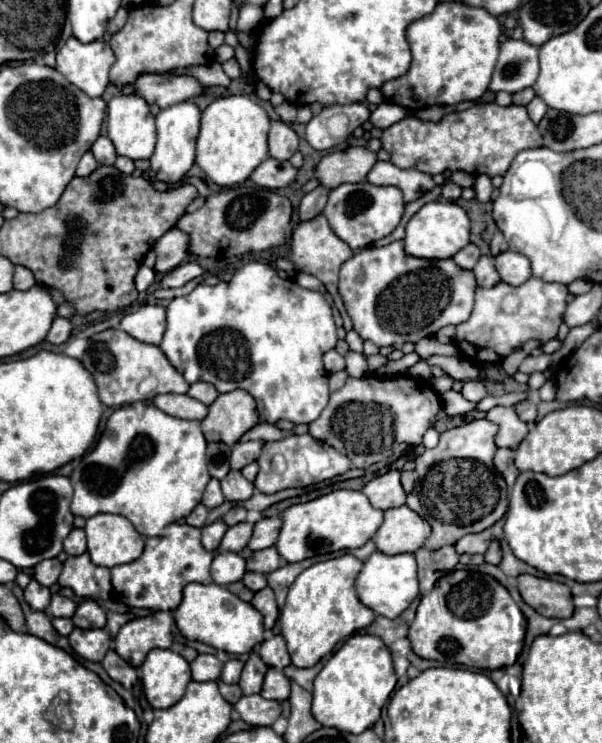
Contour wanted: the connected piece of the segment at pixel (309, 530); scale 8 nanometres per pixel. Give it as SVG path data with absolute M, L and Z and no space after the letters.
M338 489L314 501L288 507L282 513L282 521L284 525L280 529L276 549L284 561L296 563L296 561L322 555L322 553L362 547L368 539L372 539L372 535L382 525L384 511L374 509L362 491Z

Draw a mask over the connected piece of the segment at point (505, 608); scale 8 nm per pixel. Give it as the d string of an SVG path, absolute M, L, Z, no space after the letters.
M464 569L450 571L420 599L416 619L408 631L412 651L422 659L464 665L470 669L508 667L522 651L522 639L514 639L513 628L524 618L518 605L511 602L506 587L494 577Z

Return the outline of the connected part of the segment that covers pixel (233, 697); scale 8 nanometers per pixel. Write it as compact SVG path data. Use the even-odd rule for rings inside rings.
M218 681L218 687L220 687L220 693L222 693L222 697L228 701L228 703L236 703L244 693L242 693L242 689L238 687L238 685L228 685L228 683L222 683L222 681Z

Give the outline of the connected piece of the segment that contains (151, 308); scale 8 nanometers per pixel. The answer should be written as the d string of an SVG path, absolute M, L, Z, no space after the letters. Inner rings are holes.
M142 305L120 321L120 329L142 343L160 345L166 329L166 309L160 305Z

